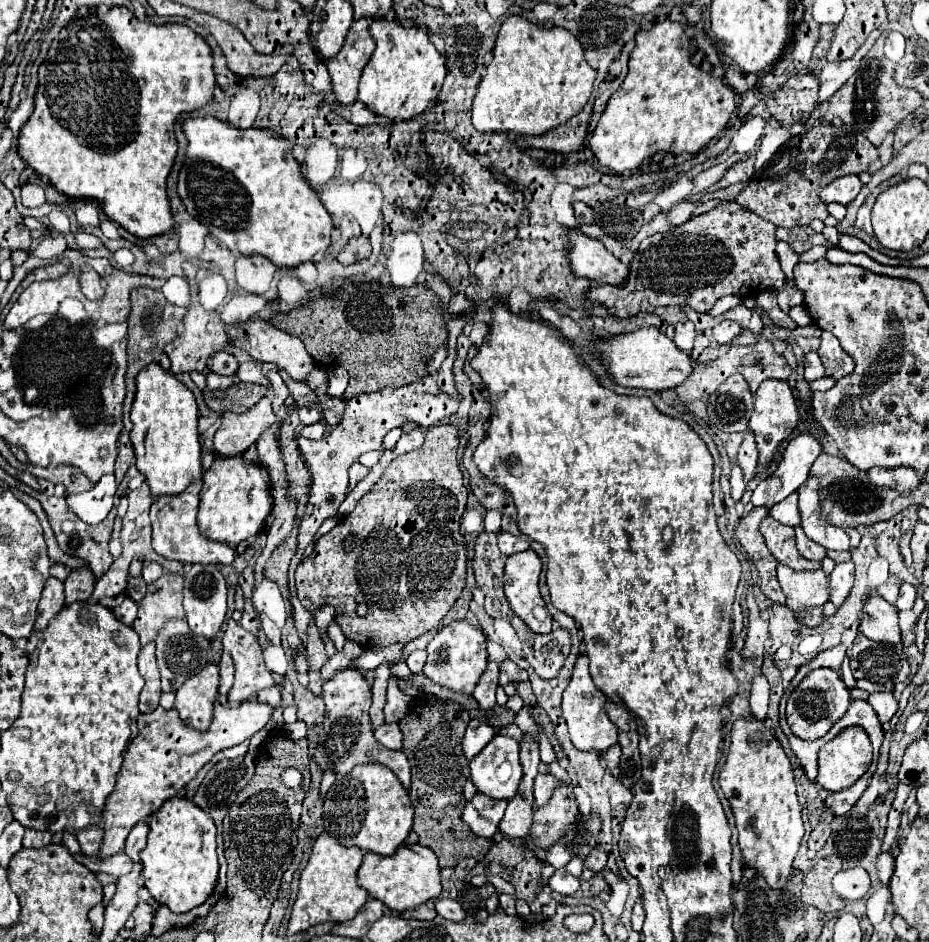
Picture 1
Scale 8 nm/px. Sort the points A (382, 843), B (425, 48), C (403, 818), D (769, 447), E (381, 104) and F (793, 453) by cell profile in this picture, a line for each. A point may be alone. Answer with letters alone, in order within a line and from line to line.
A C
B E
D
F

